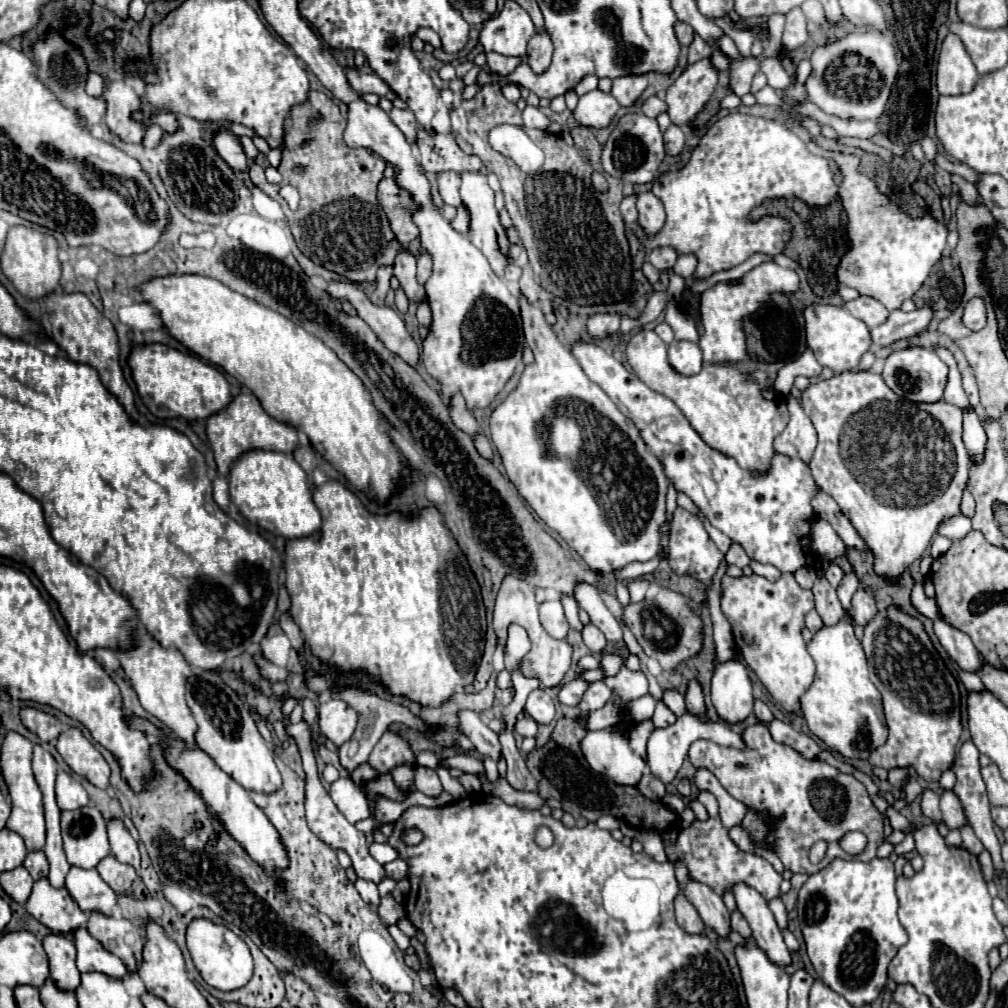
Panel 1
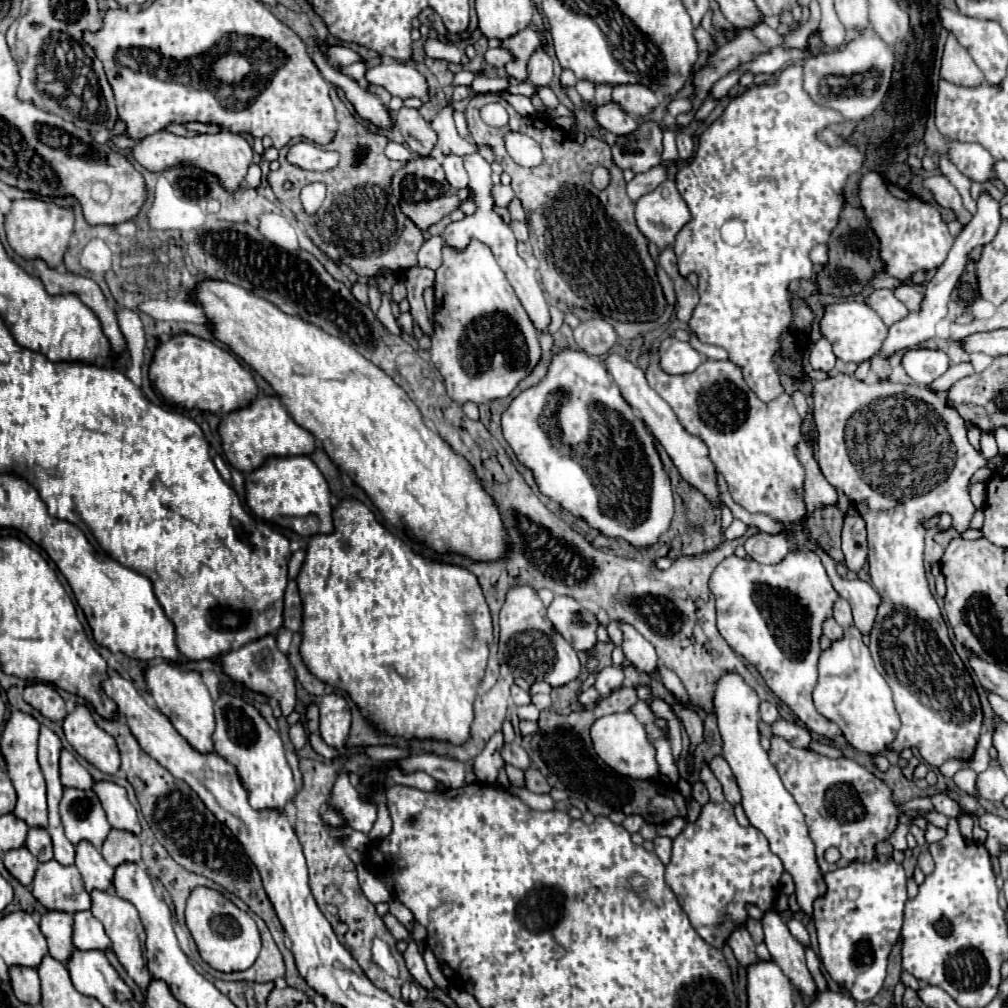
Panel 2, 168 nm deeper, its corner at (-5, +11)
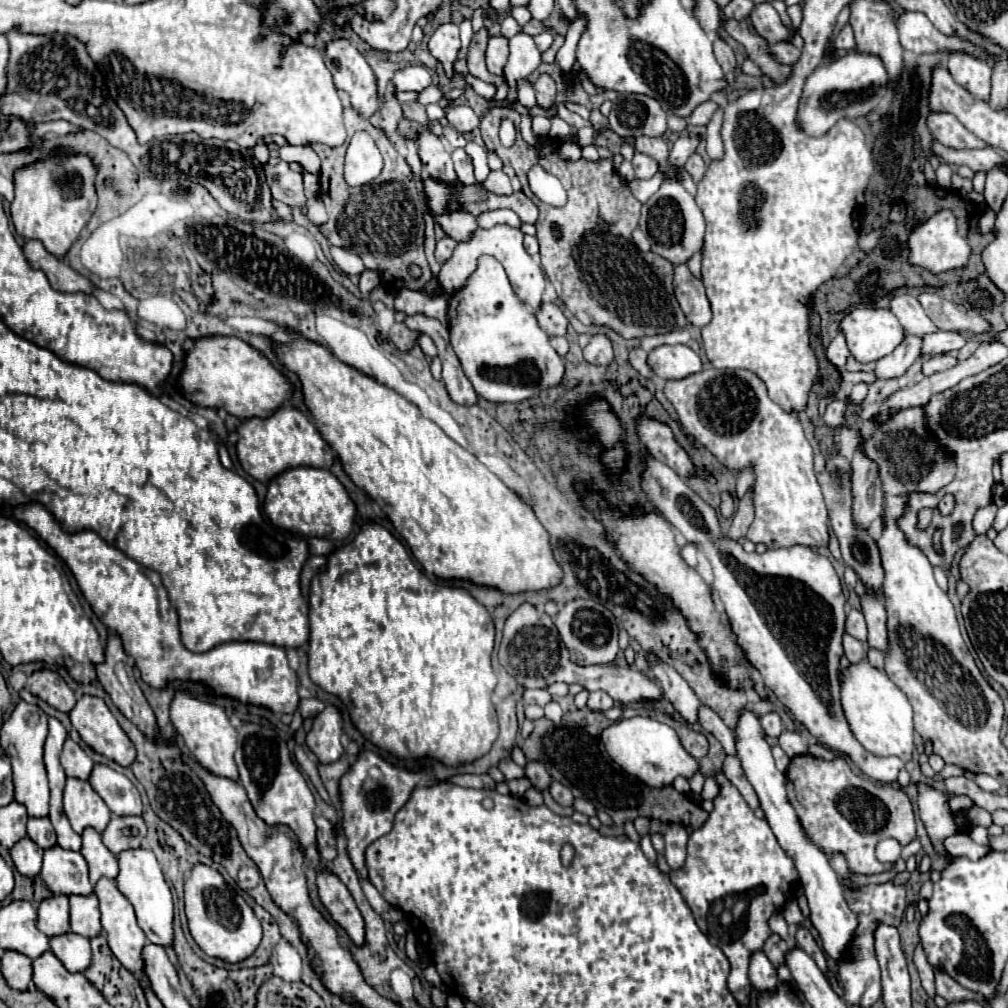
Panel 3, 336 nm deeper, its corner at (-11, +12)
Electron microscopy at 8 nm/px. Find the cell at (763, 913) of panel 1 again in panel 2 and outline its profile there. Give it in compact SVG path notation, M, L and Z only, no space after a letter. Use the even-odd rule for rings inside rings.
M767 911L761 919L765 931L765 945L773 957L773 961L781 967L781 971L789 977L793 987L801 995L817 995L817 985L805 965L805 949L803 945L789 933L787 925L775 911Z

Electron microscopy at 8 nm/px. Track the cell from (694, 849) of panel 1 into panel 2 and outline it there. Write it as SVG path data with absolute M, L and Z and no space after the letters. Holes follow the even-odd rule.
M703 763L701 781L709 791L709 803L703 807L695 823L673 839L671 863L665 869L665 881L677 895L679 905L687 913L693 929L721 949L737 925L747 921L747 903L757 905L761 911L775 907L779 879L783 873L781 859L771 853L769 841L759 829L741 827L733 815L733 805L725 801L721 783L715 779L707 763Z

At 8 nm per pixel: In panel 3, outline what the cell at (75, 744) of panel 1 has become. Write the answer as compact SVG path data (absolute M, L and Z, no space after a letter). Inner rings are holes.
M83 696L81 700L77 700L75 708L69 712L71 724L73 728L79 732L81 740L95 750L97 754L117 762L119 766L131 766L135 760L135 746L131 744L131 740L127 738L127 734L121 730L121 726L117 724L115 716L111 714L111 710L105 706L105 702L101 698L95 696Z

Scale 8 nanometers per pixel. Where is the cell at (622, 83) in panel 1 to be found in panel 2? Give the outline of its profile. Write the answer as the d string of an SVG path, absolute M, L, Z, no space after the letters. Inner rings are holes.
M619 85L613 87L613 99L625 113L633 117L647 117L657 107L657 97L643 85Z

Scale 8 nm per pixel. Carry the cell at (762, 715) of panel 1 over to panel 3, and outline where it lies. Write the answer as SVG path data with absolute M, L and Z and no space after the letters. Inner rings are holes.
M769 712L769 714L763 714L761 716L761 726L763 726L763 732L767 736L779 736L781 730L783 730L783 722L779 718L777 712Z

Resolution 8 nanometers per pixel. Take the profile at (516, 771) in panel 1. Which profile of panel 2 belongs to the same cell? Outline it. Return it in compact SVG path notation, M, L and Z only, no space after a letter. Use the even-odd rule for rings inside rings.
M527 769L525 771L525 787L533 793L549 793L551 785L547 783L547 779L537 771L537 769Z

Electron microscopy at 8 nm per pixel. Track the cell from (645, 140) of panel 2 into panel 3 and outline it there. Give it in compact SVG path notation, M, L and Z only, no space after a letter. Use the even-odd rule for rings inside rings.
M635 152L635 156L633 156L631 162L633 162L637 178L651 178L659 170L657 160L651 158L651 156L647 156L647 154L641 154L641 152Z

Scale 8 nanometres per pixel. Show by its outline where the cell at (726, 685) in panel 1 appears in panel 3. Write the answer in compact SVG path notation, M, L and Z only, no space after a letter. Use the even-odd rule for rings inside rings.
M741 710L739 718L737 718L737 726L735 726L735 746L737 746L737 758L741 762L741 768L747 776L747 780L751 782L753 790L757 792L759 798L759 806L765 812L765 820L769 822L773 834L777 836L781 848L793 858L795 868L799 872L799 880L805 888L805 896L809 900L809 908L811 908L811 922L817 928L821 940L823 940L823 948L825 952L833 958L833 960L841 960L847 956L847 944L851 942L851 932L855 932L857 928L857 920L855 914L847 908L847 902L843 898L839 880L835 870L831 868L827 856L823 854L823 850L807 836L807 832L803 830L803 826L799 824L799 818L795 816L795 808L791 806L787 792L785 792L785 774L781 770L777 770L775 760L771 756L771 746L765 740L759 716L751 710Z

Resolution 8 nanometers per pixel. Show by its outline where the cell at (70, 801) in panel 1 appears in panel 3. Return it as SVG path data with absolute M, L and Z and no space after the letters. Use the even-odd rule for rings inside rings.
M71 738L65 740L63 752L61 752L61 766L67 778L77 778L77 780L89 780L93 770L91 758Z

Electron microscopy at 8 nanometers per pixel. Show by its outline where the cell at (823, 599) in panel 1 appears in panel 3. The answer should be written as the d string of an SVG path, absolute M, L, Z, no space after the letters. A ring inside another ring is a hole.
M851 608L847 614L847 622L845 622L845 630L855 636L857 640L865 642L867 640L867 626L865 626L865 618L857 608Z

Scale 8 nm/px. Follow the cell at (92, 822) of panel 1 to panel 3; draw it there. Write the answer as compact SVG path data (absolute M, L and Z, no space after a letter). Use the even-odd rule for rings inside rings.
M67 778L63 804L71 828L77 834L83 834L85 828L95 828L101 834L111 820L111 810L107 804L103 804L101 796L95 796L95 790L89 782Z

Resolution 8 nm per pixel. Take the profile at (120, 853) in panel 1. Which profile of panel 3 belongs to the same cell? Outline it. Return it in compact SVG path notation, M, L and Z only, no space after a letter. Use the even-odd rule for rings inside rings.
M95 766L91 772L89 784L93 790L103 798L103 802L109 806L109 810L115 816L141 816L143 804L139 790L133 786L133 782L111 770L109 766Z

